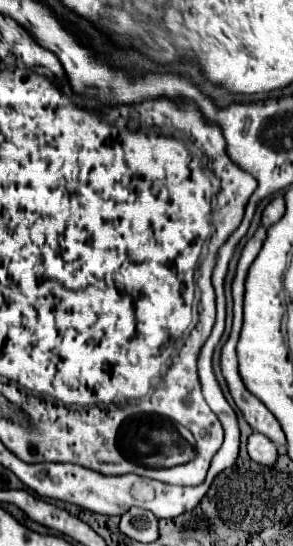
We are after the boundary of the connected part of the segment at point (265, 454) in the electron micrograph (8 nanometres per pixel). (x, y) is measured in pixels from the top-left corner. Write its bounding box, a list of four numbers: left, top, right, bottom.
[247,432,277,466]

